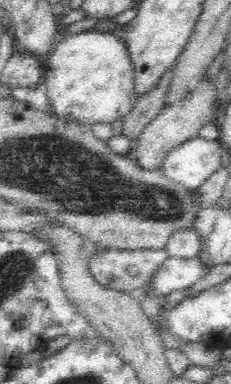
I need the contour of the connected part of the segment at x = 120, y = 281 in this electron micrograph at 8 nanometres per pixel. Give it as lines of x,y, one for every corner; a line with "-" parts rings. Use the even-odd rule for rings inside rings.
98,248
89,257
89,268
105,287
131,292
146,288
151,275
168,256
165,248

